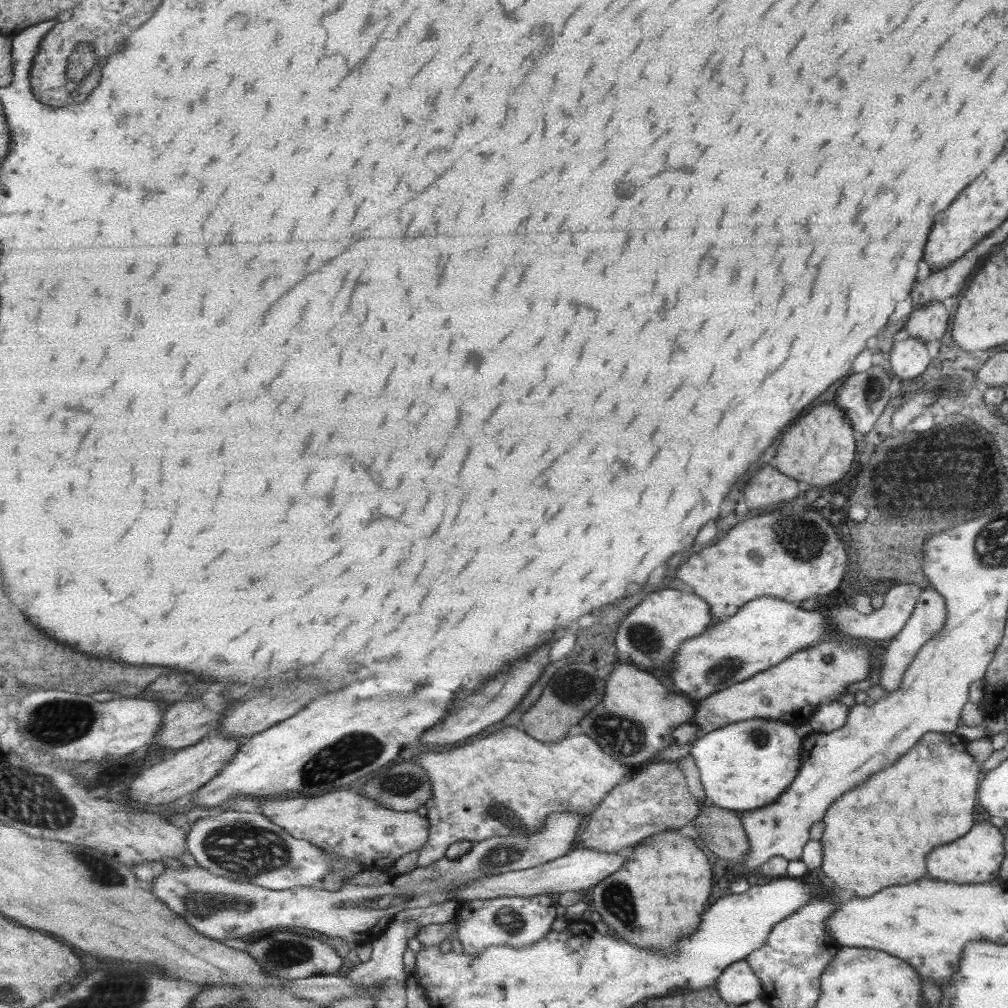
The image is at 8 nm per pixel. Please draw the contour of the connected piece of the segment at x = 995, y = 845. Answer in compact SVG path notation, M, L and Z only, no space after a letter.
M987 820L973 823L972 827L953 842L936 846L925 857L926 877L941 882L955 884L985 883L998 878L998 870L1006 855L1004 851L1004 836L999 828Z

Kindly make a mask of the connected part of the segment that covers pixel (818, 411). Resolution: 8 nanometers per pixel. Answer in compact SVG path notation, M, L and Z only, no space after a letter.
M823 404L811 408L805 416L801 416L799 420L795 420L795 424L787 428L775 450L771 466L793 480L823 488L837 482L845 474L845 470L853 462L853 452L855 438L850 420L837 405Z

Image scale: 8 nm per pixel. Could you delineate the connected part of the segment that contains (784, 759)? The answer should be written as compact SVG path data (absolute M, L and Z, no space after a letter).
M751 718L713 729L693 742L692 752L689 754L697 768L699 780L706 798L718 808L727 810L751 811L773 802L787 786L795 779L800 768L801 739L795 733L795 725L780 720Z

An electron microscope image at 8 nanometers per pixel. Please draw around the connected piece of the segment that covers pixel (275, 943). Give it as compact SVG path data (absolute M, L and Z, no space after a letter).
M275 930L273 934L250 943L245 951L251 952L253 958L259 960L259 964L267 972L271 972L273 977L287 978L289 981L321 975L335 975L343 968L343 956L335 950L333 945L298 933Z

